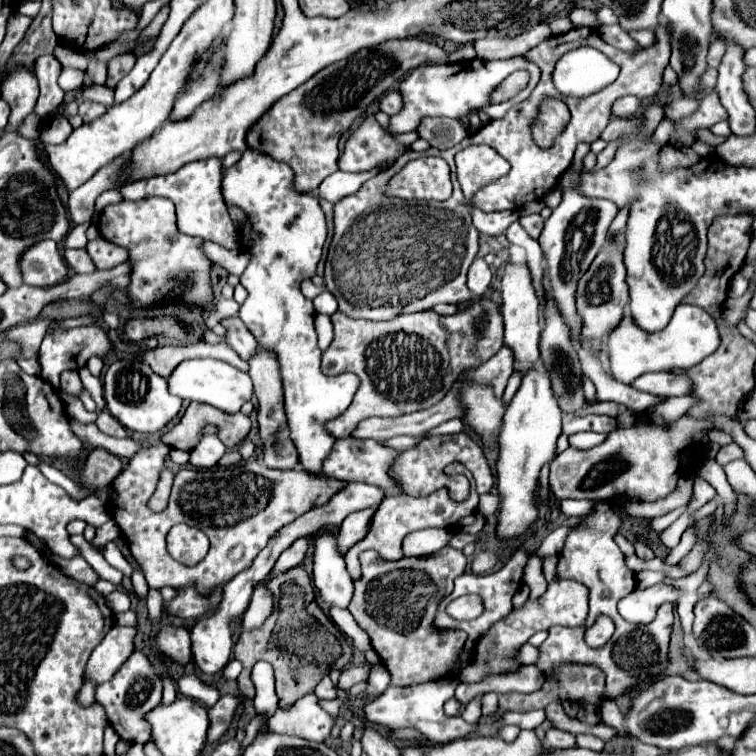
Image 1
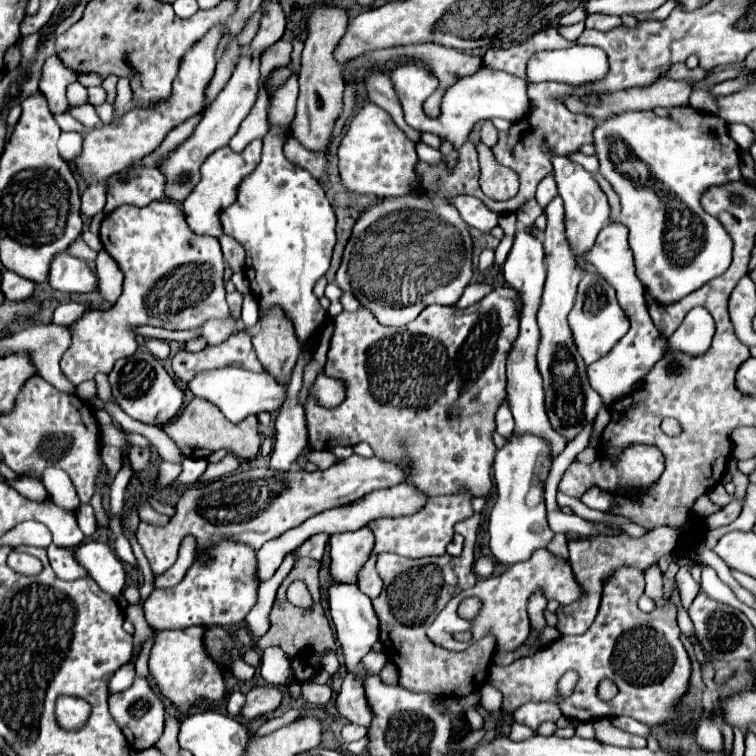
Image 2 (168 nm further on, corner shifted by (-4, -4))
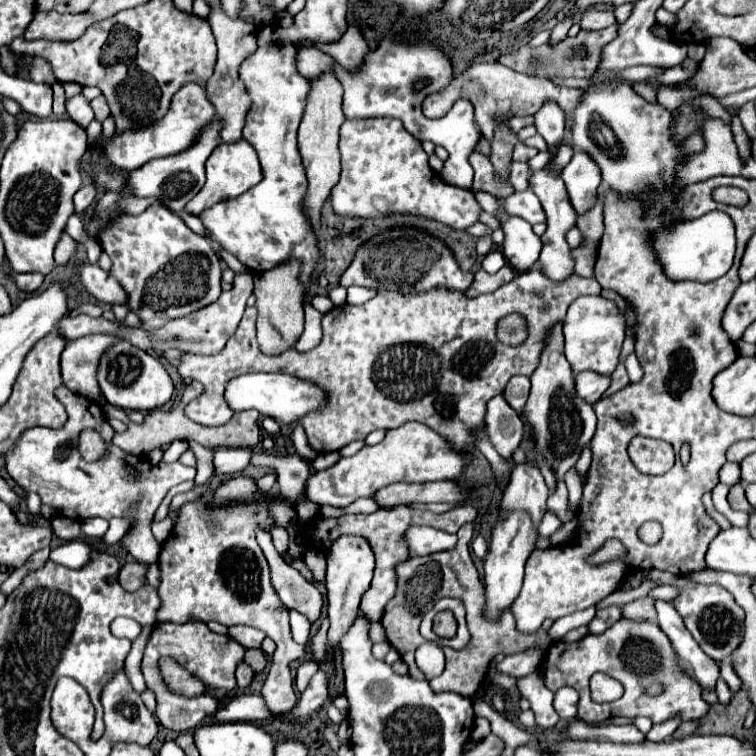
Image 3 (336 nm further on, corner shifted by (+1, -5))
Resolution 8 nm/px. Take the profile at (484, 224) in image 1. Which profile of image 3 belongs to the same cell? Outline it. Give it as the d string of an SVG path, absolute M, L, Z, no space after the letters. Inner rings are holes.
M367 118L345 120L341 126L341 178L331 192L333 210L341 216L387 216L387 214L421 214L435 218L451 228L465 230L479 222L481 206L475 196L451 184L445 184L427 164L427 152L399 120Z

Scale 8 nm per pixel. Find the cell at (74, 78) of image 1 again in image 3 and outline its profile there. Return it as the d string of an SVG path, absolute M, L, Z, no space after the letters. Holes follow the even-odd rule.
M77 94L77 96L67 98L65 106L67 106L69 118L71 118L73 122L77 122L79 126L85 128L85 126L93 120L93 110L91 110L91 106L89 106L89 102L85 100L83 94Z

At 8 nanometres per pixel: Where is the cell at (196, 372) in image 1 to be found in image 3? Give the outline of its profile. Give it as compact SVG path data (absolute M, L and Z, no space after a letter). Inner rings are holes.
M277 372L277 374L241 374L241 376L235 376L233 380L227 382L225 398L227 398L227 406L233 408L235 414L255 408L259 414L269 416L273 420L287 422L287 424L301 420L307 412L311 412L311 410L315 410L323 404L321 388L315 388L311 382L299 380L299 378L289 376L289 374L281 374L281 372Z

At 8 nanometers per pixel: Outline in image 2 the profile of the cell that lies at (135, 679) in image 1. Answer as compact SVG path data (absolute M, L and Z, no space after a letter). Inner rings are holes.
M136 677L132 687L128 687L126 691L110 695L110 713L112 713L114 721L118 723L118 727L122 729L130 747L136 751L154 747L156 741L160 739L160 735L164 733L164 715L166 715L164 705L162 705L160 697L152 691L148 681L142 677Z

